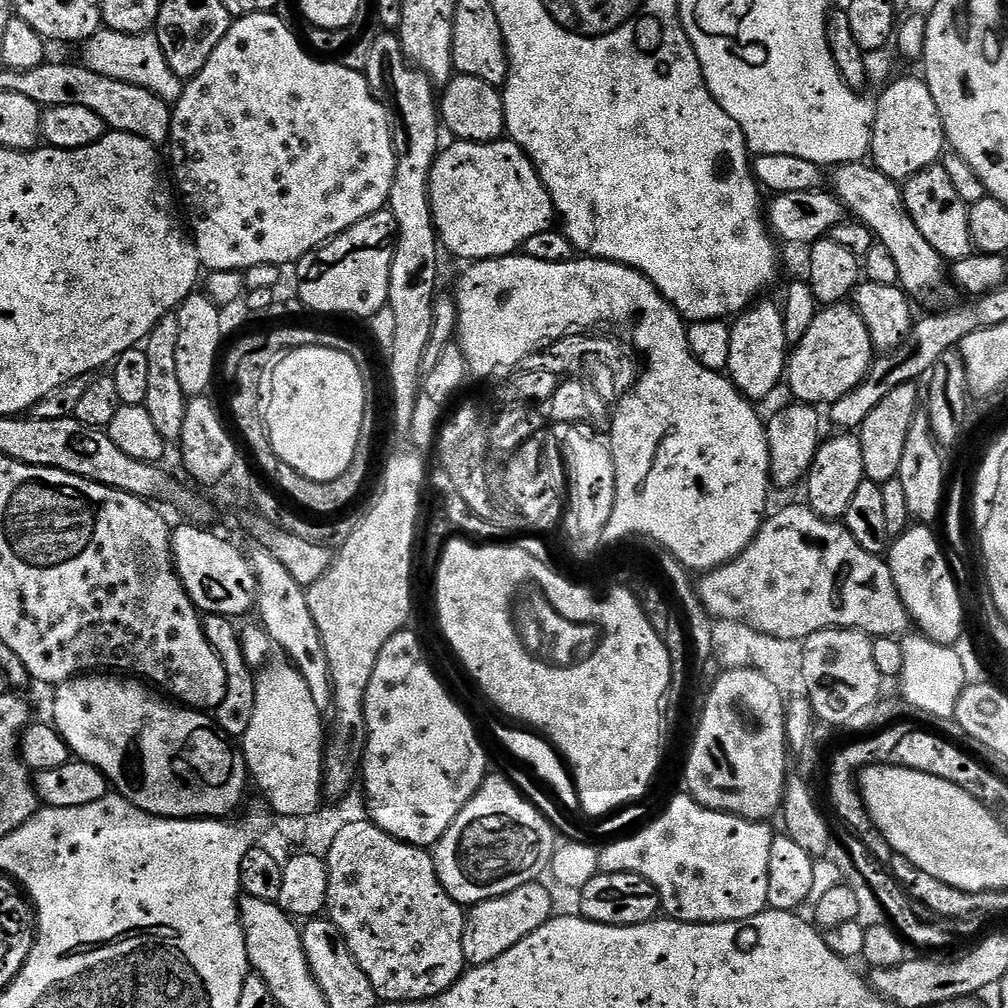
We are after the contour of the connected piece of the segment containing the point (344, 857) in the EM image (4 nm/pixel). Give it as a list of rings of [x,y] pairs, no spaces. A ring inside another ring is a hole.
[[[366,819],[351,823],[335,835],[326,859],[328,865],[328,902],[326,916],[338,926],[350,954],[370,978],[377,997],[392,1004],[407,1005],[410,1000],[429,1000],[441,996],[464,975],[462,954],[465,909],[450,898],[436,873],[433,853],[401,840],[395,840]]]

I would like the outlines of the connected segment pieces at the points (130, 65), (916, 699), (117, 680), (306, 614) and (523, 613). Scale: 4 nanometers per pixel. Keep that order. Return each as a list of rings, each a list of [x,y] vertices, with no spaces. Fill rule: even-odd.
[[[101,27],[83,48],[82,63],[85,68],[94,70],[94,74],[102,74],[130,86],[142,86],[162,98],[169,106],[175,104],[182,94],[185,81],[180,80],[174,70],[170,70],[170,62],[166,62],[166,54],[162,54],[162,46],[154,34],[122,34],[118,30]]]
[[[908,634],[900,640],[902,646],[902,674],[898,677],[899,695],[916,707],[920,714],[936,720],[951,721],[956,715],[958,698],[963,694],[968,680],[962,668],[962,658],[955,647],[936,644],[929,636]]]
[[[81,674],[73,676],[65,684],[55,689],[56,697],[52,700],[51,723],[62,734],[62,738],[68,744],[68,751],[75,759],[83,760],[84,763],[94,766],[108,779],[109,785],[119,795],[124,796],[134,806],[146,810],[155,816],[165,816],[169,820],[194,820],[197,818],[228,818],[232,811],[244,800],[244,791],[250,788],[248,767],[244,765],[243,751],[232,749],[233,741],[225,736],[216,726],[215,719],[207,711],[177,706],[175,703],[167,704],[163,695],[155,696],[153,689],[147,683],[136,678],[125,678],[120,674]]]
[[[259,542],[249,543],[246,555],[256,575],[256,606],[260,612],[259,623],[266,631],[269,639],[277,649],[284,651],[293,668],[297,668],[306,678],[306,686],[310,686],[310,695],[321,714],[332,708],[332,679],[330,678],[330,662],[326,658],[326,646],[322,646],[322,634],[318,626],[314,626],[314,614],[310,614],[310,602],[305,585],[299,584]]]
[[[520,580],[520,584],[512,584],[512,596],[508,596],[508,620],[512,620],[516,640],[522,642],[520,648],[524,648],[524,656],[528,656],[532,664],[540,664],[540,668],[552,668],[552,672],[576,672],[580,664],[588,664],[588,660],[592,660],[592,652],[600,652],[600,648],[604,648],[602,638],[608,636],[608,628],[604,628],[600,620],[579,620],[576,624],[576,616],[560,612],[560,608],[556,608],[556,600],[548,596],[548,588],[544,588],[540,580]]]

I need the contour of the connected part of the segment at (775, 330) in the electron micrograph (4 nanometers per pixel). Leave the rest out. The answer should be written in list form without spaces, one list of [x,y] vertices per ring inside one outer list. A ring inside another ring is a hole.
[[[753,303],[752,307],[744,309],[735,317],[730,334],[730,362],[726,375],[732,385],[748,400],[761,402],[776,387],[781,387],[788,367],[790,345],[786,338],[784,313],[781,305]]]

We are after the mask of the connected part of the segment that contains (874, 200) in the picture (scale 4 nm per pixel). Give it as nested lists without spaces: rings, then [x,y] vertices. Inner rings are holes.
[[[871,163],[841,164],[832,176],[831,191],[839,198],[849,213],[857,221],[865,224],[879,244],[890,250],[898,265],[899,285],[917,305],[925,304],[928,310],[944,310],[958,296],[957,289],[950,283],[950,272],[943,256],[922,238],[914,218],[904,209],[904,193],[897,181],[882,174]],[[952,300],[952,301],[951,301]],[[920,303],[920,304],[919,304]]]

